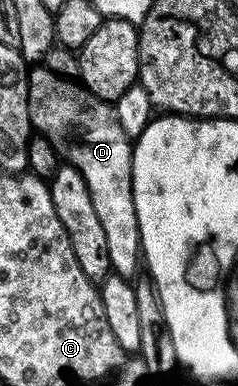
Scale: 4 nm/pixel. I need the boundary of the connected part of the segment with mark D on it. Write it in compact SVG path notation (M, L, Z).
M34 68L28 77L31 127L50 141L59 155L80 172L103 228L110 269L120 278L133 279L139 273L142 254L142 237L134 203L134 156L131 139L121 130L115 107L102 102L81 85L56 76L51 70Z

